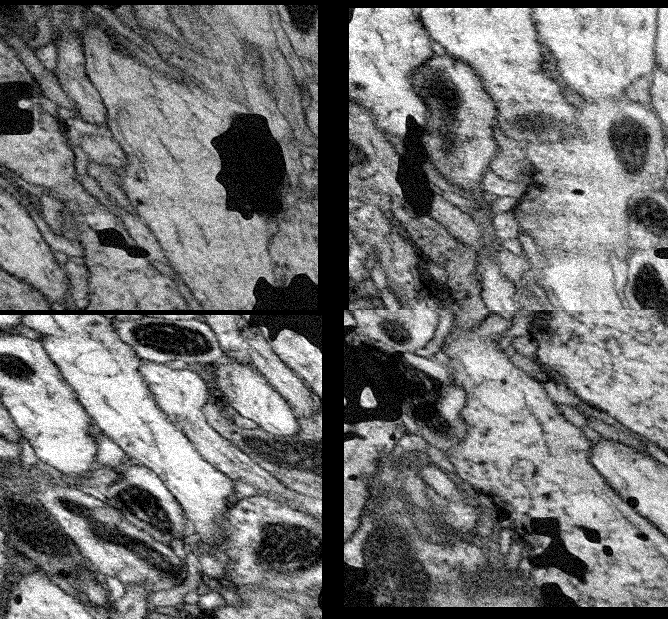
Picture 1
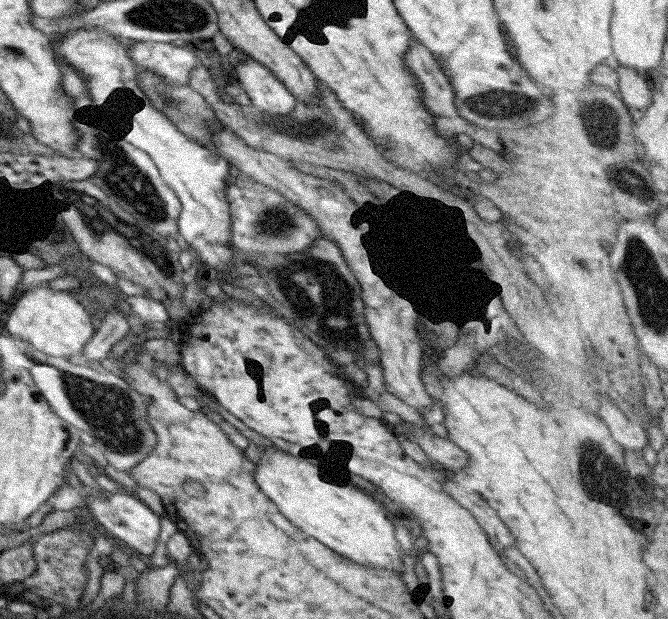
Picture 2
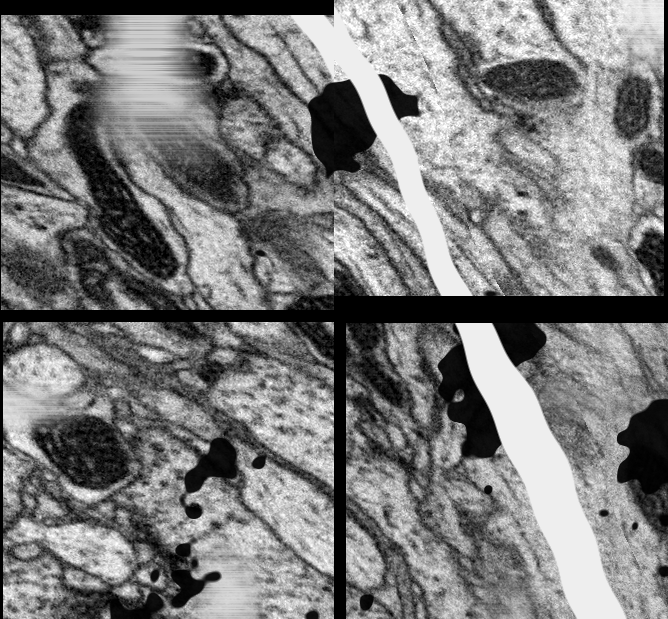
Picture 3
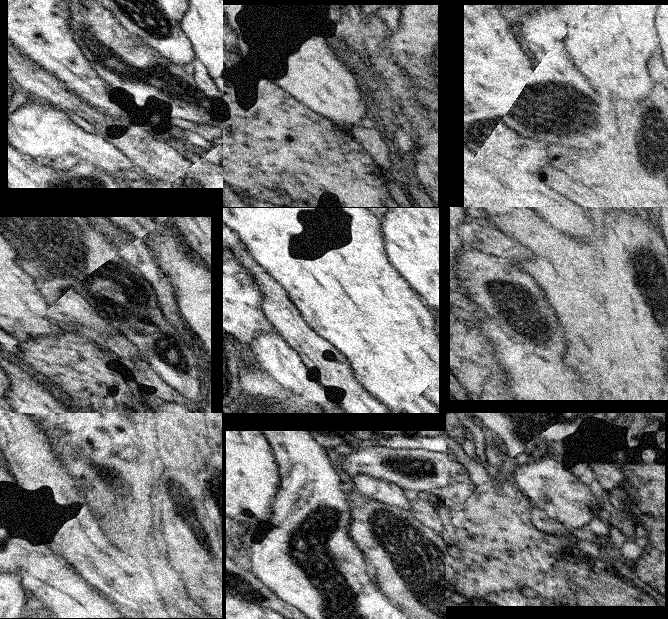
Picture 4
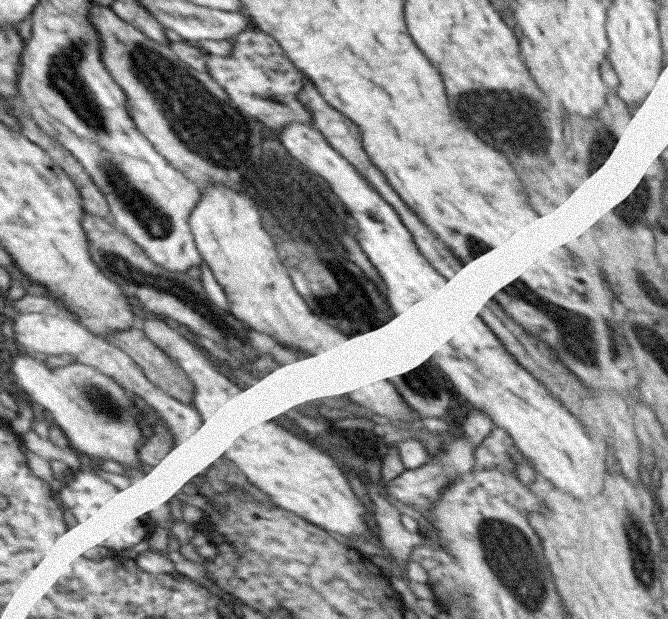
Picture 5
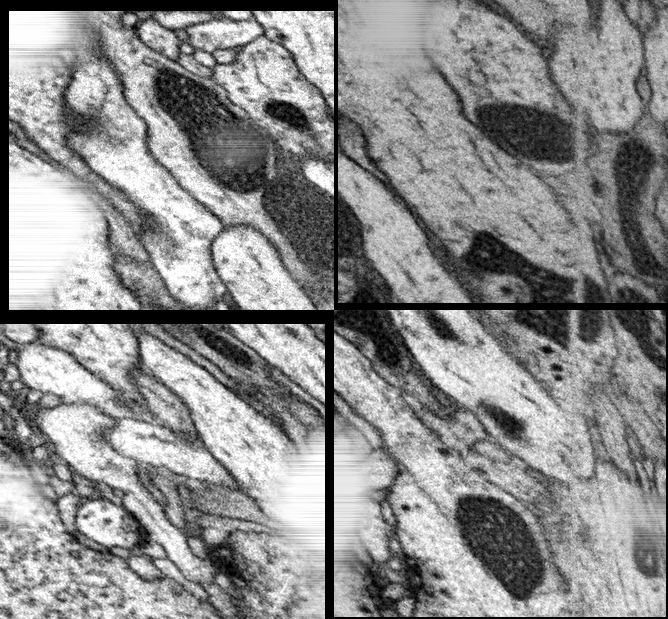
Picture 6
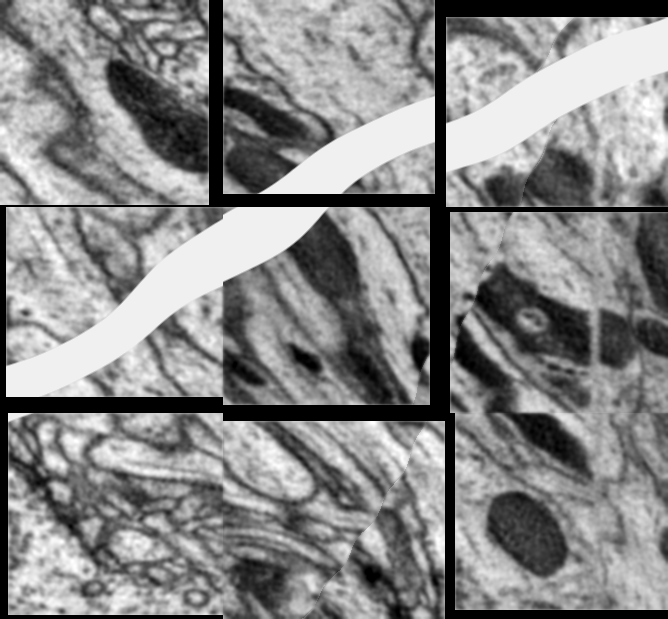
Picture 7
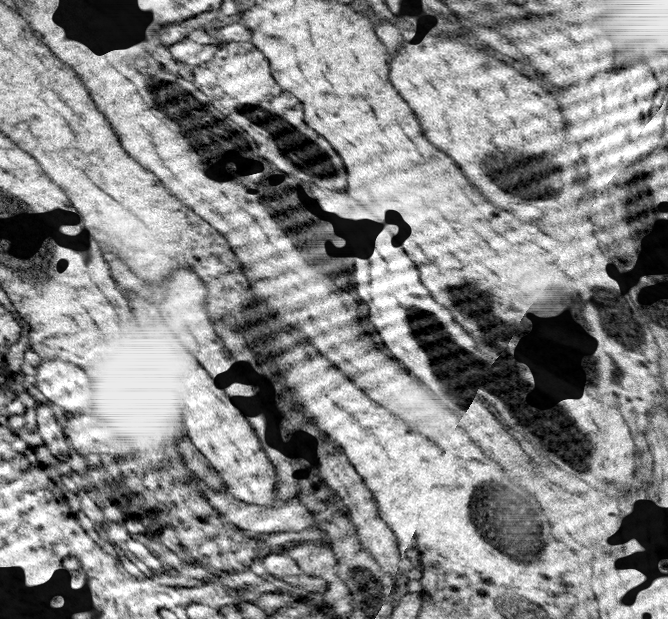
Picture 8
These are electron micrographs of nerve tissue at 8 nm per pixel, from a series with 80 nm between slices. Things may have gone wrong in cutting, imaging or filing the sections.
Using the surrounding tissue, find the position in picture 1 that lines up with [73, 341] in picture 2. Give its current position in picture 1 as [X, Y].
[420, 340]

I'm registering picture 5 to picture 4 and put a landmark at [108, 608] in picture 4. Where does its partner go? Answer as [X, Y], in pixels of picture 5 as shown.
[575, 433]

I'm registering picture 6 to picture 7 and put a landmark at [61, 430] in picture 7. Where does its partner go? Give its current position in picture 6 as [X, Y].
[50, 412]

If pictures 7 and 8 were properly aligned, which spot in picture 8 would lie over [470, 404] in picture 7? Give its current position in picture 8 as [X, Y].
[437, 387]

